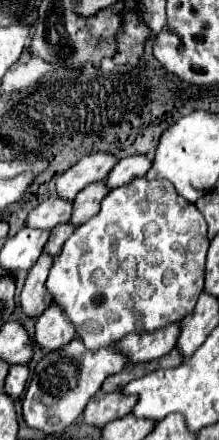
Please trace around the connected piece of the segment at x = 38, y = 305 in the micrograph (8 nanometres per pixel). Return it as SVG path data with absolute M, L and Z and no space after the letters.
M43 252L25 280L25 286L21 292L21 308L27 316L35 316L35 318L41 316L43 310L51 304L51 298L45 290L45 278L49 274L51 264L53 264L53 258L47 252Z

